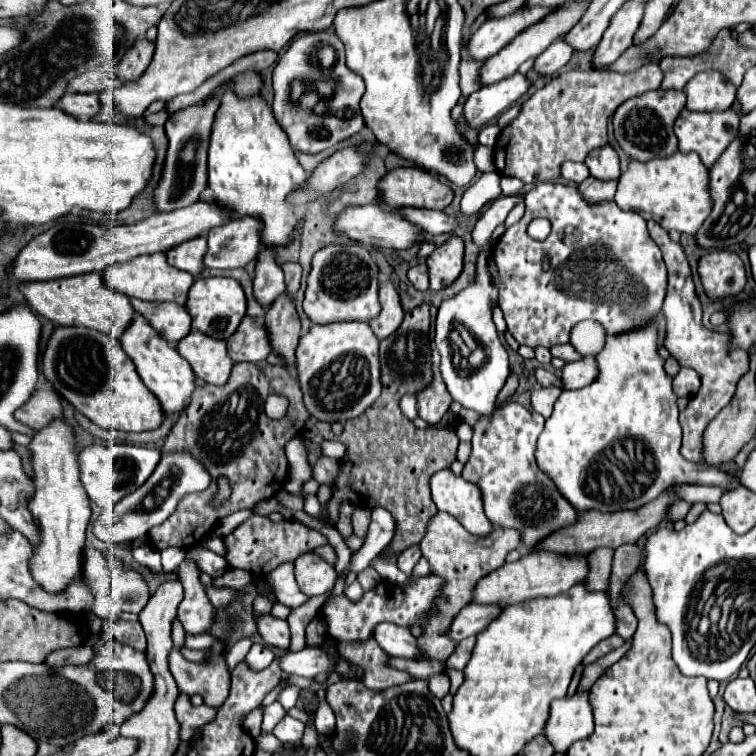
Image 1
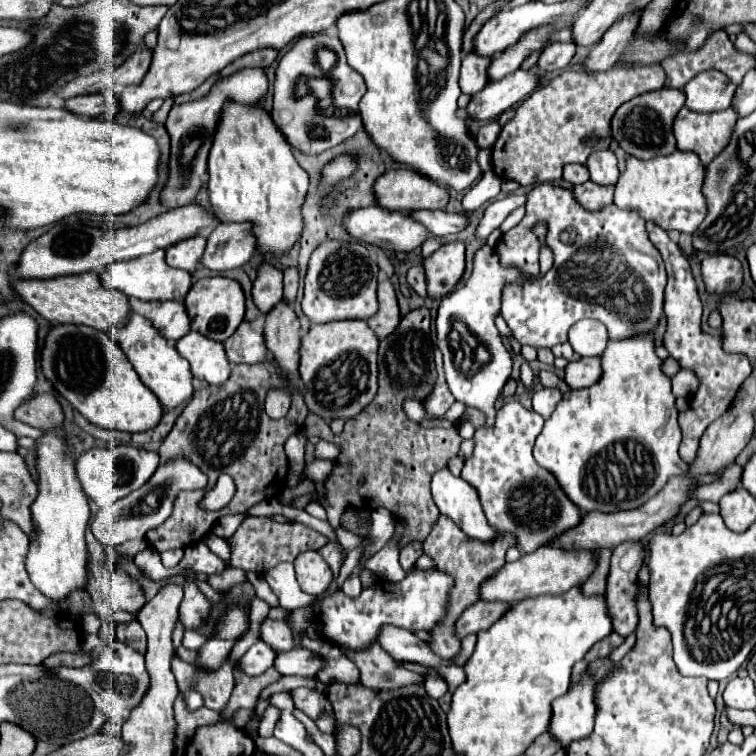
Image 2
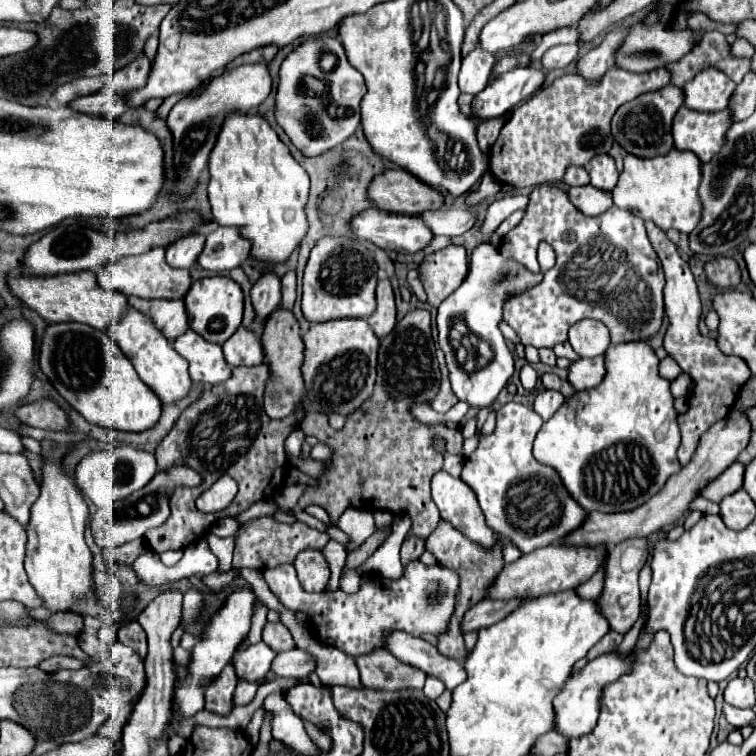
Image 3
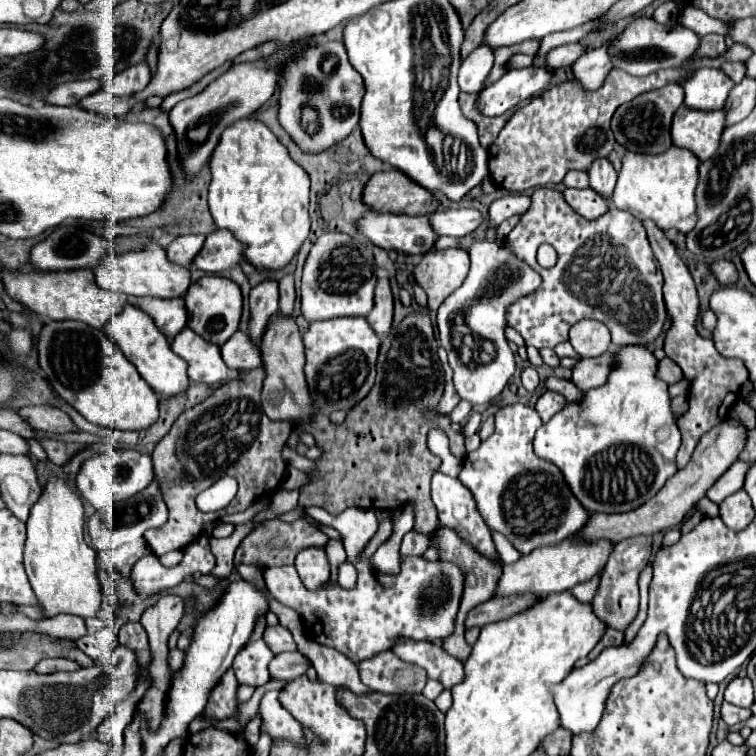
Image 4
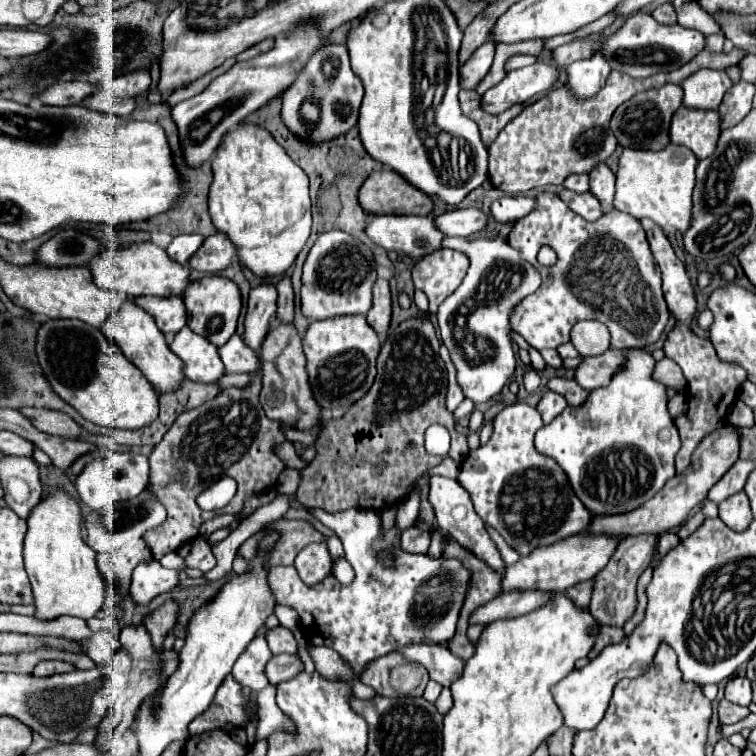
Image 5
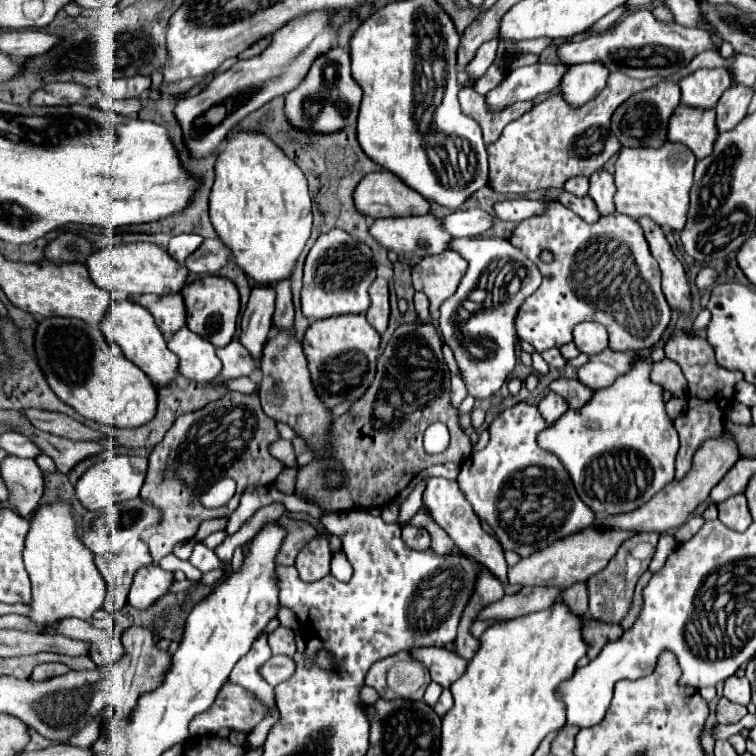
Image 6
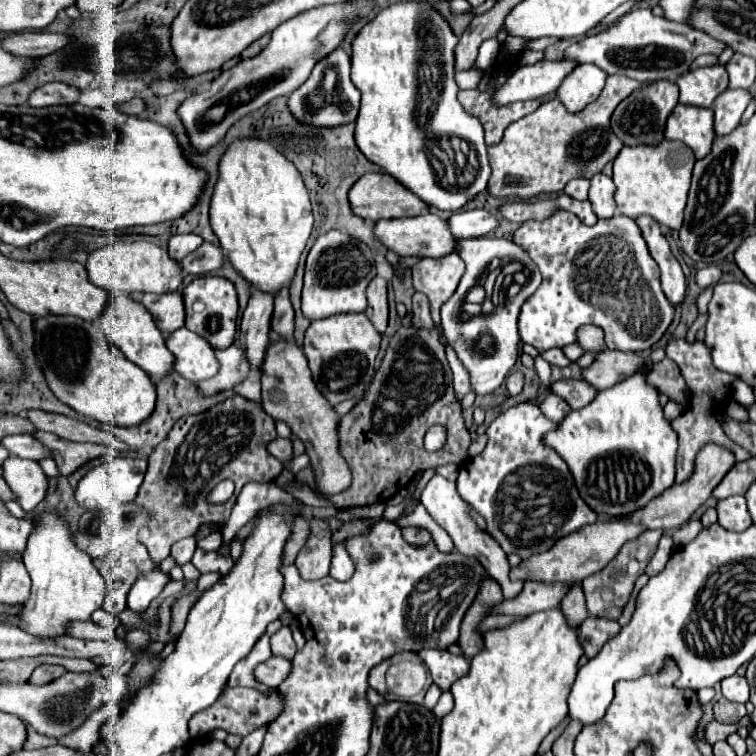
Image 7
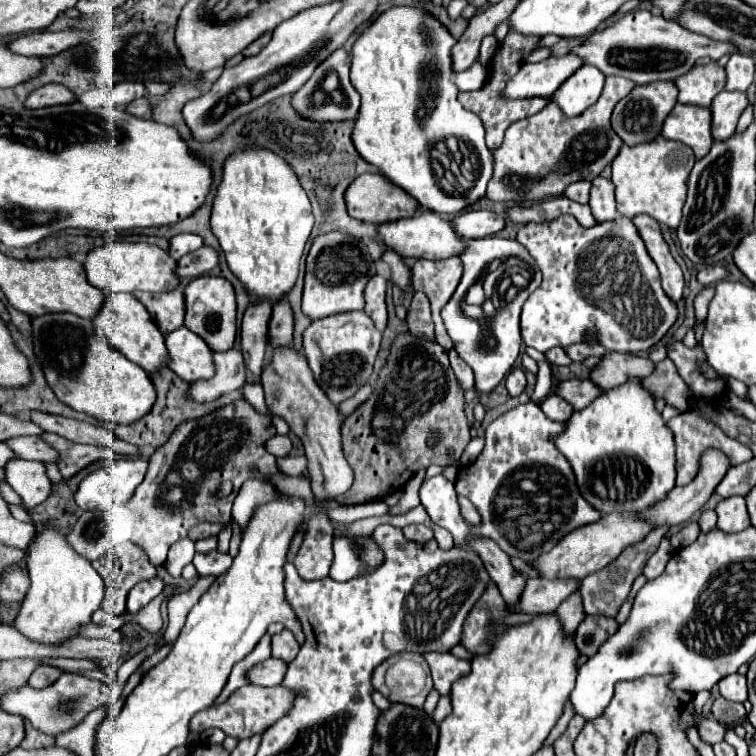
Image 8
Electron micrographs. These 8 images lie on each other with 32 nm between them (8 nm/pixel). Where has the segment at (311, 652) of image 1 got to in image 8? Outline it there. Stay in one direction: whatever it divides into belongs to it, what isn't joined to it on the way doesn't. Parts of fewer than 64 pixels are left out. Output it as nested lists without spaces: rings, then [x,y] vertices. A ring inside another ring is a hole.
[[[268,658],[268,660],[252,666],[246,672],[246,678],[254,686],[276,686],[276,684],[280,684],[284,680],[286,668],[288,668],[288,664],[284,664],[282,660]]]

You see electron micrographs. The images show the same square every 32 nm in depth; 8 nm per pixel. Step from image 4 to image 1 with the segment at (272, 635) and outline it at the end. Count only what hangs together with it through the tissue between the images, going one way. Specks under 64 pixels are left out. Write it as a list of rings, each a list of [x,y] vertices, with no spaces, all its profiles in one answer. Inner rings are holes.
[[[270,614],[260,616],[258,618],[258,632],[268,646],[274,646],[274,648],[280,648],[280,650],[290,648],[290,630],[288,630],[286,620],[278,620]]]

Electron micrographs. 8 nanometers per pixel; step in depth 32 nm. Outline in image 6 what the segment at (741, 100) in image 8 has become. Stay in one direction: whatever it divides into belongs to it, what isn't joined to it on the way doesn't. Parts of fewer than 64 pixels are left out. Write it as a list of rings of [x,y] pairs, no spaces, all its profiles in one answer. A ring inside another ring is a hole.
[[[734,86],[734,88],[728,88],[720,96],[720,100],[716,104],[716,128],[718,128],[718,132],[732,130],[746,116],[752,94],[754,92],[748,86]]]

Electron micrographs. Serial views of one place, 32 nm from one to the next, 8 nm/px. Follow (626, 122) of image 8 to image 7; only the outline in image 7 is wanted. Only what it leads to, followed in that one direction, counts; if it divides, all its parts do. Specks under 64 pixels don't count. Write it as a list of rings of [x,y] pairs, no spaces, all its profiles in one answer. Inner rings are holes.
[[[660,80],[652,82],[644,88],[634,90],[628,98],[616,106],[612,114],[612,130],[614,134],[626,144],[626,146],[638,146],[638,144],[654,144],[664,140],[664,124],[674,106],[678,104],[678,88],[674,82]]]

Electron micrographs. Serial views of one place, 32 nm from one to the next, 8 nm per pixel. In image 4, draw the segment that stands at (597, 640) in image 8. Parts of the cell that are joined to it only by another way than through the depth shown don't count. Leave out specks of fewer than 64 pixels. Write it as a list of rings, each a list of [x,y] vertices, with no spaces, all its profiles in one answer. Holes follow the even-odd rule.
[[[606,628],[604,636],[602,636],[600,642],[594,646],[594,650],[588,654],[588,658],[596,658],[604,648],[608,648],[608,646],[616,646],[616,644],[622,644],[622,642],[624,642],[624,632],[622,632],[622,630]]]

